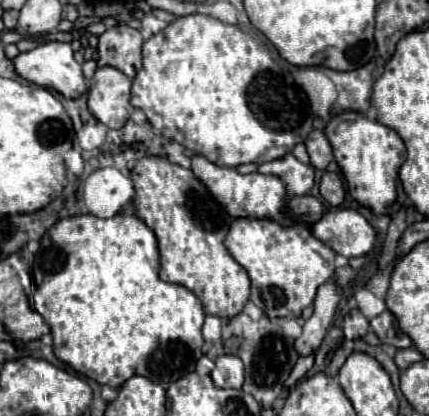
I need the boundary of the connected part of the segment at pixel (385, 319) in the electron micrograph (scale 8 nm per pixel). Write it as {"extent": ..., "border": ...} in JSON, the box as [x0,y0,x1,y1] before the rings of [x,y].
{"extent":[371,310,411,348],"border":[[[389,310],[375,316],[371,320],[371,328],[383,344],[393,344],[395,348],[409,348],[411,346],[411,338],[407,334],[403,334],[403,330],[395,322],[395,316]]]}

